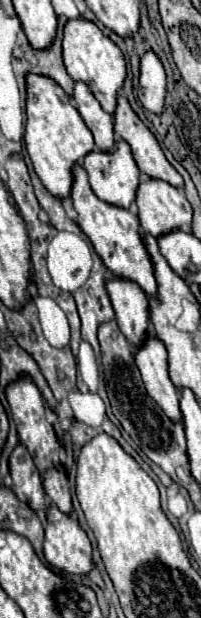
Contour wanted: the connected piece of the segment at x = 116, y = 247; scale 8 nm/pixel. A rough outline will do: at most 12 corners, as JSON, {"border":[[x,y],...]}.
{"border":[[77,164],[77,224],[113,276],[157,298],[139,218],[99,200]]}

